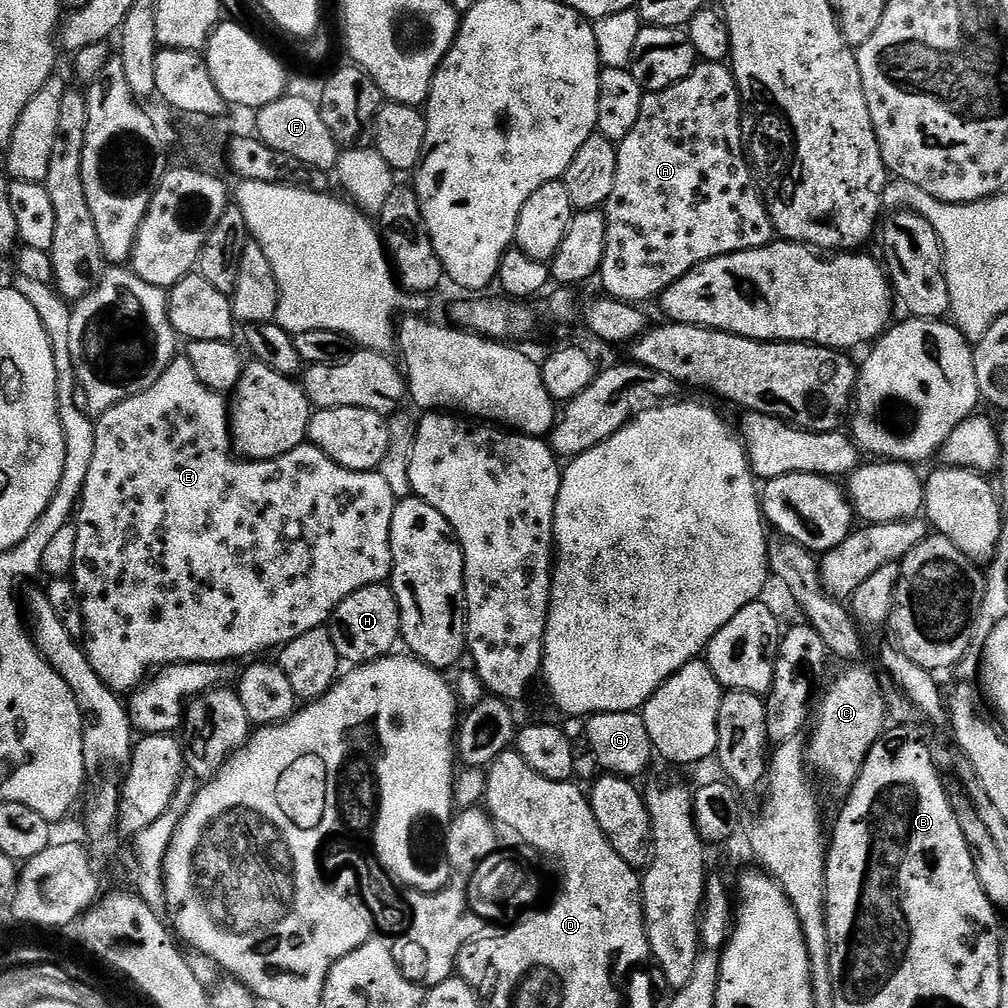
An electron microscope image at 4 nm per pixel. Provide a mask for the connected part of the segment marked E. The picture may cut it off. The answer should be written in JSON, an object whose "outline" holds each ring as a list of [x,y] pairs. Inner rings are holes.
{"outline":[[[178,356],[149,388],[126,398],[124,401],[118,402],[117,405],[114,405],[112,409],[106,410],[95,421],[94,458],[90,461],[90,474],[86,474],[86,486],[84,487],[84,493],[80,495],[78,511],[74,517],[74,523],[77,528],[77,545],[74,549],[74,560],[70,576],[80,595],[80,605],[84,615],[83,650],[88,656],[90,666],[94,666],[94,674],[98,674],[98,678],[102,678],[102,682],[106,682],[106,686],[111,692],[117,694],[131,694],[135,692],[148,679],[153,670],[159,670],[165,664],[189,664],[190,662],[210,662],[211,660],[232,662],[237,659],[235,656],[252,656],[255,652],[262,651],[263,648],[279,649],[294,638],[298,638],[298,634],[306,634],[306,630],[325,627],[332,618],[333,610],[350,594],[354,594],[371,584],[383,584],[392,575],[390,518],[394,518],[394,510],[396,509],[398,498],[390,490],[390,485],[386,482],[386,478],[382,478],[382,474],[378,470],[374,472],[346,470],[342,466],[338,466],[338,462],[334,462],[329,456],[322,454],[322,450],[318,450],[313,444],[307,442],[299,444],[294,450],[290,450],[290,454],[282,454],[276,460],[246,460],[237,458],[232,447],[232,434],[228,423],[229,411],[230,408],[226,403],[225,397],[219,392],[211,392],[206,386],[202,386],[202,382],[198,382],[198,374],[194,374],[193,366],[188,358],[186,356]]]}

